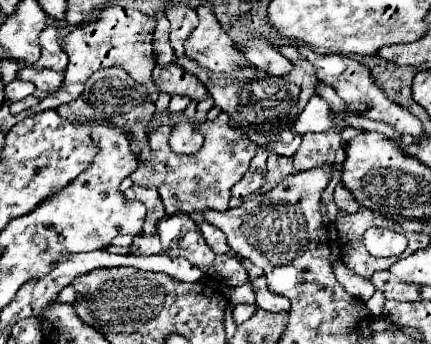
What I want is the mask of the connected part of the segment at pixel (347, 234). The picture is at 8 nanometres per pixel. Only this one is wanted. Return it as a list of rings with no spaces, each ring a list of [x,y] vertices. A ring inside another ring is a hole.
[[[360,208],[356,214],[338,212],[336,230],[338,230],[338,244],[342,250],[342,260],[356,274],[374,274],[378,270],[386,270],[394,260],[398,260],[398,258],[374,258],[368,254],[366,246],[362,244],[362,236],[372,226],[402,232],[398,224],[382,216],[374,216],[368,208]]]

